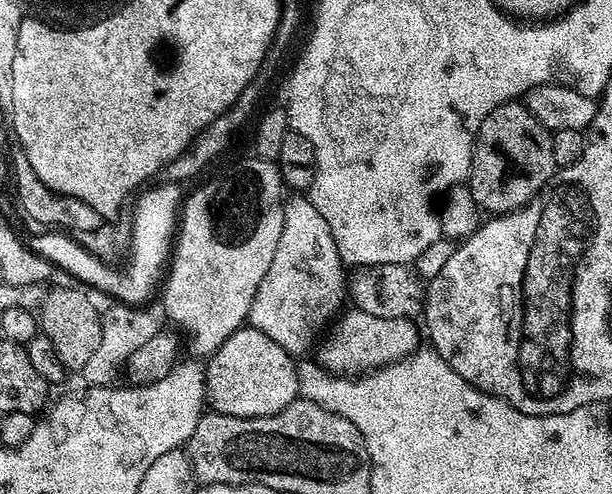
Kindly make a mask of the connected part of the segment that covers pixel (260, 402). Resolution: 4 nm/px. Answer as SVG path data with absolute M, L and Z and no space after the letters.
M245 325L231 335L207 360L207 402L210 404L211 410L219 411L222 415L233 415L243 419L278 413L298 398L300 386L298 376L296 376L297 366L297 360L288 355L286 349L282 349L282 345L278 345L278 341L266 337L266 333L262 333L258 329Z

